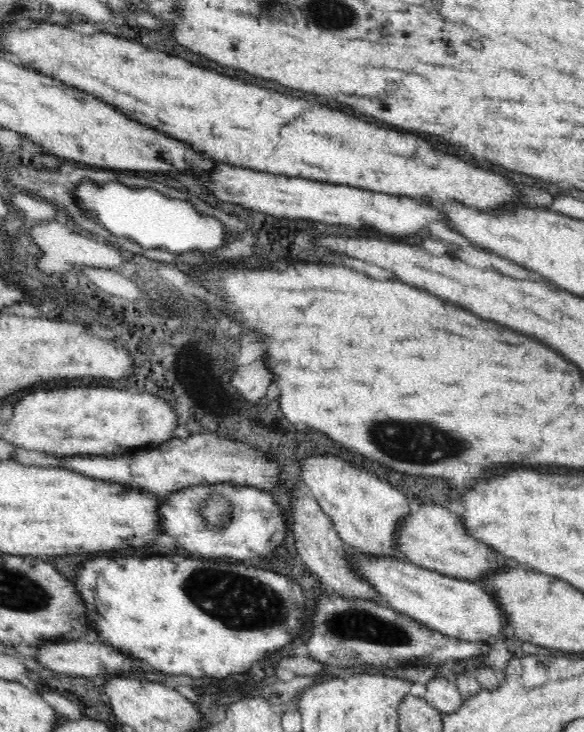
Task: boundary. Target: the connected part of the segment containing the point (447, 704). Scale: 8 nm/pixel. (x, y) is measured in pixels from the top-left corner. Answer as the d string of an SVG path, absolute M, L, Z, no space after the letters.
M446 677L430 679L426 685L424 699L442 713L455 711L463 701L455 679Z

